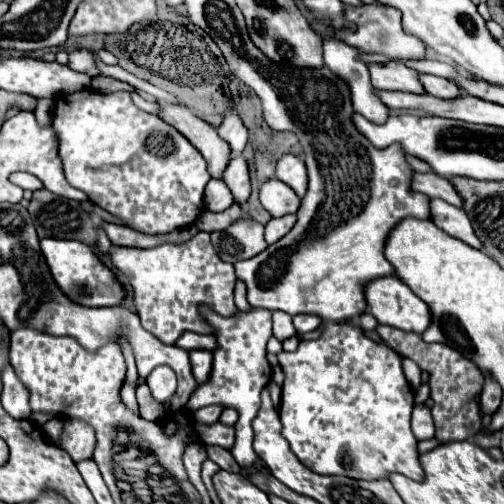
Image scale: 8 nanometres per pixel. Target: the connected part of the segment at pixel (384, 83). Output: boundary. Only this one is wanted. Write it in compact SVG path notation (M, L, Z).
M369 63L369 75L375 89L393 89L393 91L409 91L409 93L423 93L419 87L417 71L405 67L403 63Z

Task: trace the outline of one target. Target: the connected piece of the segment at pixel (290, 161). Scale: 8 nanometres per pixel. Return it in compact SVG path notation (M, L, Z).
M283 155L277 161L275 177L281 179L283 183L287 183L299 197L305 195L305 191L307 191L307 169L305 169L303 159L299 159L295 155Z

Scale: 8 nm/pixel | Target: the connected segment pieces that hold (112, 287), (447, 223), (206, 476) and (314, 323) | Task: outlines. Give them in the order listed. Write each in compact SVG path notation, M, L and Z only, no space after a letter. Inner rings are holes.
M41 239L41 251L49 265L49 271L57 287L77 305L85 307L113 307L123 305L125 289L115 281L115 275L103 261L93 253L93 249L79 241L61 241L61 239Z
M431 199L431 221L439 229L443 229L445 233L449 233L449 235L465 241L467 245L471 245L475 249L481 249L481 243L475 237L471 221L467 219L467 215L465 215L463 209L453 207L453 205L445 203L443 199Z
M206 459L205 463L203 463L203 473L201 473L201 479L203 479L203 483L205 483L205 487L207 487L209 495L211 495L211 497L215 497L215 499L217 499L217 503L219 503L219 497L215 495L215 489L213 489L211 477L213 477L213 475L215 475L215 473L219 470L220 467L216 463L214 463L210 459Z
M295 315L293 325L299 333L309 333L321 325L321 317L317 317L317 315Z

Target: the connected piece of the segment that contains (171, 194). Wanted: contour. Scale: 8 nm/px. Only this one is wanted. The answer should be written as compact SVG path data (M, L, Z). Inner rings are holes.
M83 89L79 93L61 95L55 99L53 127L59 135L59 157L69 185L87 193L93 203L127 221L135 231L147 235L171 233L193 225L205 211L203 191L211 175L205 167L203 155L177 129L135 107L129 93L117 91L105 95L93 89Z

